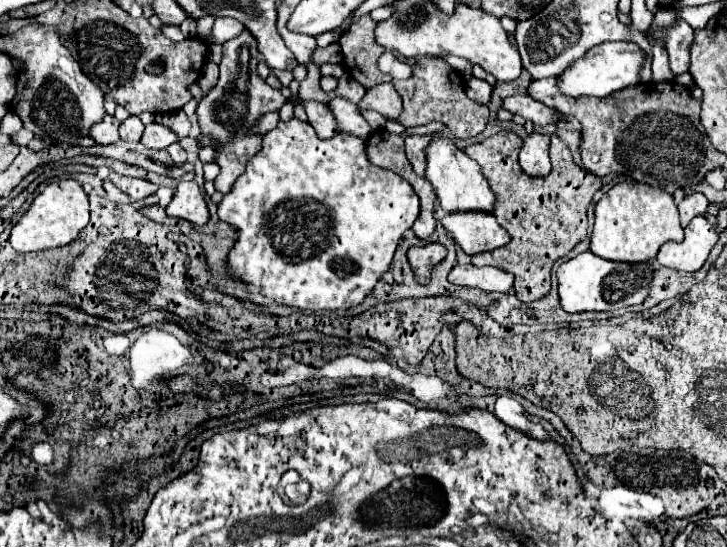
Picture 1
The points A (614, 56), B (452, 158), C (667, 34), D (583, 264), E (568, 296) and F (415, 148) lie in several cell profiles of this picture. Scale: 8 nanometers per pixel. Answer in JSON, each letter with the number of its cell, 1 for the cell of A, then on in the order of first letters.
{"A":1,"B":2,"C":3,"D":4,"E":4,"F":5}

